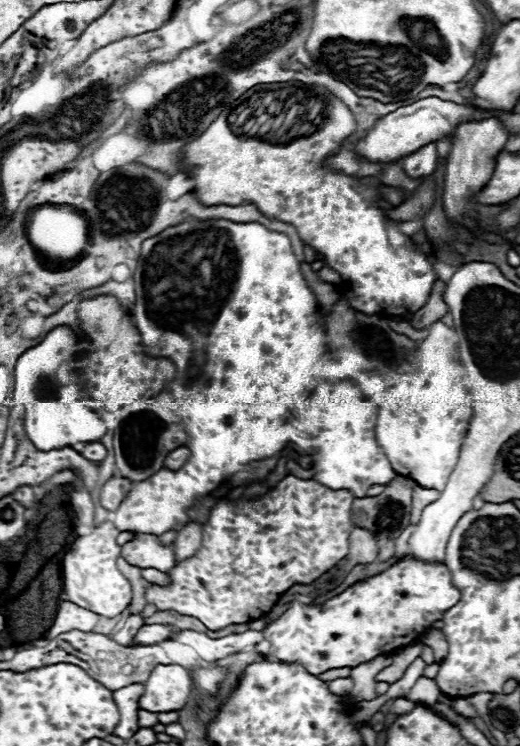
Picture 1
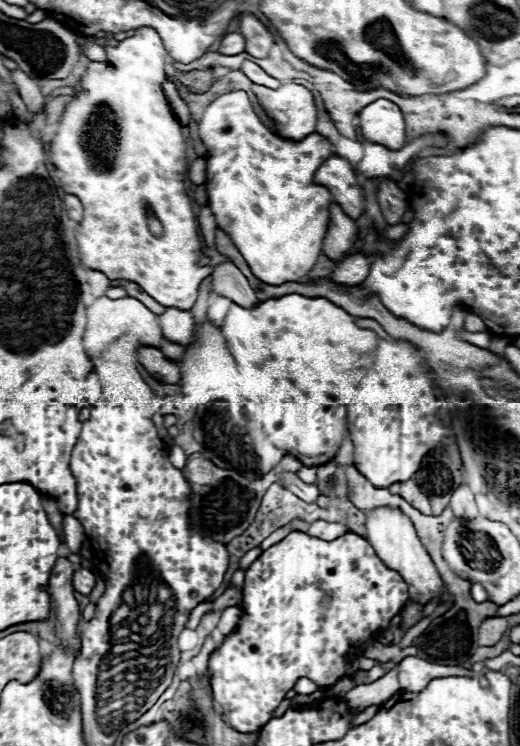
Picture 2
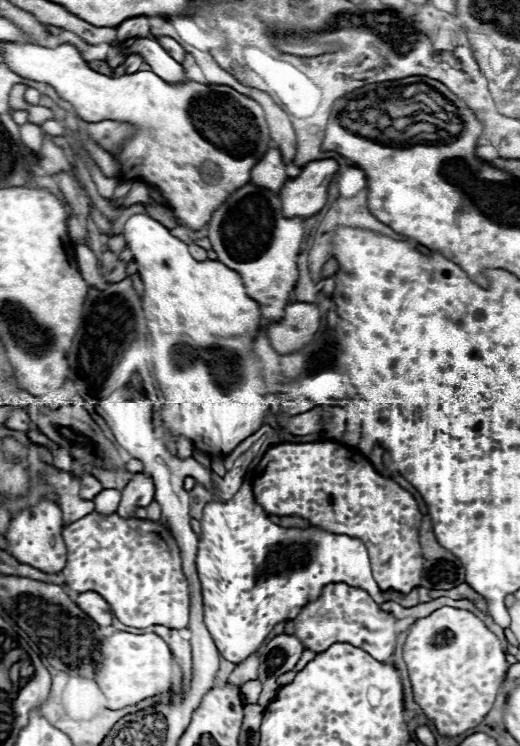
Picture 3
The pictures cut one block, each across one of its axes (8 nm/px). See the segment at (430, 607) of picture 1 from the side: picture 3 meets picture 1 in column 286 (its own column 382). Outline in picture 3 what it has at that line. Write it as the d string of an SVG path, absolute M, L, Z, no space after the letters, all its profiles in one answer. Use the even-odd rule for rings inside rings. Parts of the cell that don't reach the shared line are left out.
M334 582L326 584L318 600L312 600L310 604L306 604L306 608L302 608L302 612L298 612L298 616L294 618L294 636L298 636L304 648L312 652L324 652L330 644L342 640L364 648L380 662L388 662L396 646L394 622L396 618L390 612L384 612L366 590Z

